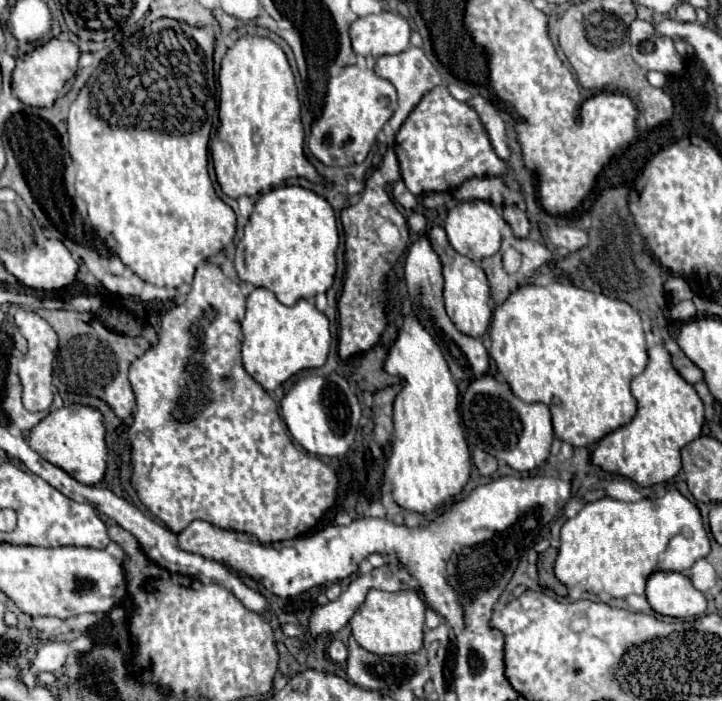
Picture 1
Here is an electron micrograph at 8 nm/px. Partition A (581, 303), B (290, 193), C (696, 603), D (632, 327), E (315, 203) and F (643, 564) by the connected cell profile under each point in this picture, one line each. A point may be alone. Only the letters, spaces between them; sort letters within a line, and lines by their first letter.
A D
B E
C
F

